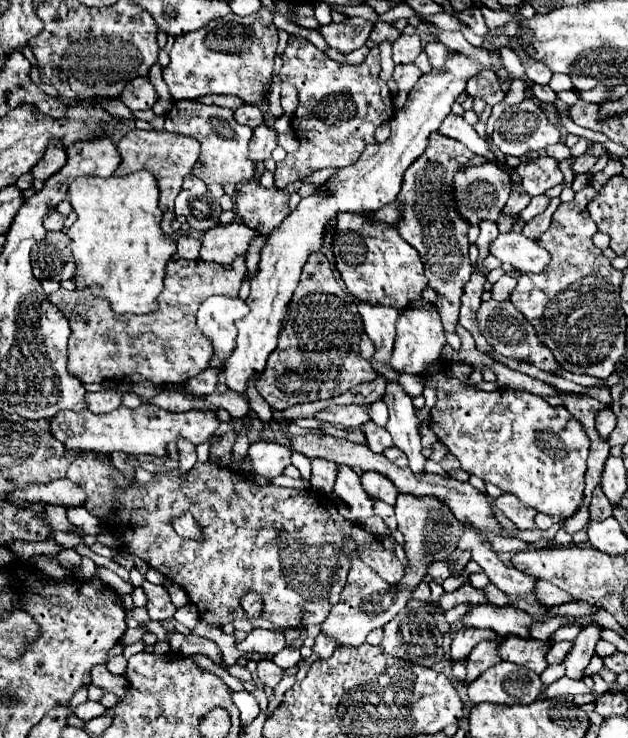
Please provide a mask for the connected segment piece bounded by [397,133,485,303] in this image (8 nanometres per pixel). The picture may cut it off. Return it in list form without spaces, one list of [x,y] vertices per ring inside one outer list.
[[[433,133],[429,135],[429,145],[425,153],[419,159],[415,159],[415,163],[405,171],[403,177],[403,187],[399,193],[401,221],[397,223],[397,231],[421,255],[429,287],[437,293],[439,301],[459,303],[463,287],[473,271],[467,253],[469,223],[457,211],[457,203],[453,197],[453,177],[457,171],[481,163],[485,163],[485,159],[471,153],[463,143],[443,137],[441,133]]]

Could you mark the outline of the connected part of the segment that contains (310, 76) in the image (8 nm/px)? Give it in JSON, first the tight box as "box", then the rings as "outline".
{"box":[275,37,393,189],"outline":[[[291,37],[281,59],[283,59],[283,69],[279,73],[281,81],[291,83],[299,91],[299,107],[291,117],[291,127],[299,139],[299,149],[289,153],[281,163],[277,163],[277,169],[275,169],[275,187],[285,189],[297,179],[309,177],[319,169],[353,165],[363,153],[365,145],[375,143],[375,129],[393,115],[393,103],[391,103],[391,91],[387,83],[379,79],[379,71],[381,71],[379,47],[373,47],[363,63],[347,65],[347,63],[329,59],[321,49],[317,49],[307,39]]]}

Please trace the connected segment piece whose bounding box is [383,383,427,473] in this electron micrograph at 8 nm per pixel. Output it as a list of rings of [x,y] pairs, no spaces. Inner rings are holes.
[[[387,383],[387,393],[383,397],[383,401],[389,407],[389,421],[385,425],[385,429],[391,433],[393,443],[407,455],[409,459],[409,469],[413,473],[425,473],[425,457],[421,455],[421,437],[419,437],[419,419],[415,417],[415,409],[411,403],[411,397],[403,391],[403,387],[399,383]]]

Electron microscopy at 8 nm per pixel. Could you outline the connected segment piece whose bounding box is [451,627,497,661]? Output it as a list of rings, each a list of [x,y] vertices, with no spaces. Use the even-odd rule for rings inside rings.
[[[461,629],[455,633],[453,637],[453,645],[451,645],[451,659],[453,661],[461,661],[469,655],[469,651],[481,643],[481,639],[497,639],[497,633],[491,629]]]

